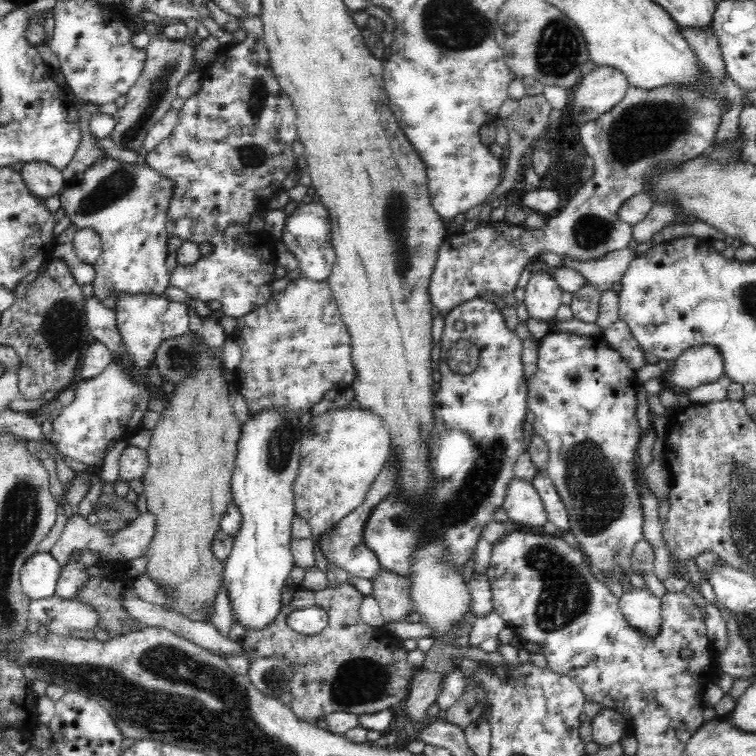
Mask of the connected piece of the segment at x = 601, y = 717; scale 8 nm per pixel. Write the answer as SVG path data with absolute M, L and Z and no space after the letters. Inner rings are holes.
M603 708L591 726L593 742L601 749L610 747L625 737L627 721L618 712Z

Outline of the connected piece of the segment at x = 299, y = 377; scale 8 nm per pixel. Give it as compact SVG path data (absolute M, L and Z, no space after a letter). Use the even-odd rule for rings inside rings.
M303 277L292 280L286 290L273 294L266 304L240 317L232 336L242 350L242 361L234 370L232 382L238 394L242 395L250 417L261 409L286 409L305 421L312 406L323 401L328 390L345 390L355 379L350 335L340 318L336 301L331 297L327 281L312 281Z

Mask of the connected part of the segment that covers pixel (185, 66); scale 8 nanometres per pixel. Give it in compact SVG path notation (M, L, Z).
M166 38L154 40L145 49L147 57L144 70L134 83L134 86L125 94L126 103L111 115L114 119L114 130L111 132L112 140L116 146L124 150L143 153L142 142L148 130L170 110L172 100L177 96L180 80L195 69L193 62L194 45L190 39L172 41Z

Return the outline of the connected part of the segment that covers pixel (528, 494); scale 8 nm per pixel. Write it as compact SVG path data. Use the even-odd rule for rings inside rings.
M513 477L508 484L503 508L509 518L524 526L540 527L547 521L544 505L532 483Z

